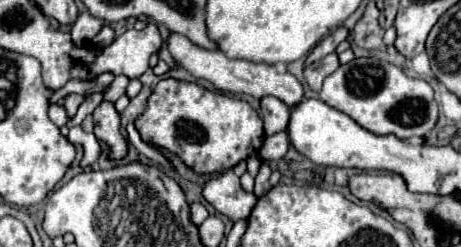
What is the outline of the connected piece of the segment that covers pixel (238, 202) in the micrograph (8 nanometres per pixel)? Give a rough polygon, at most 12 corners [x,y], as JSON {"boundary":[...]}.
{"boundary":[[233,170],[207,180],[203,198],[231,220],[247,218],[257,196]]}

